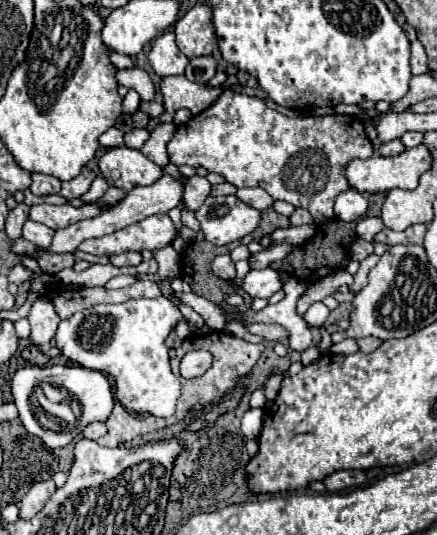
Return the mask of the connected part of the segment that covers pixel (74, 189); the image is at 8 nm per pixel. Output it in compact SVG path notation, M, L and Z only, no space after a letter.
M84 167L78 177L74 177L74 179L70 179L70 181L64 181L64 183L62 183L60 195L64 195L66 199L76 199L76 197L80 197L82 193L88 191L88 187L90 187L90 183L94 181L94 177L96 177L96 175L94 175L88 167Z

